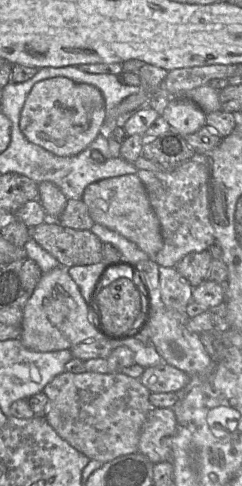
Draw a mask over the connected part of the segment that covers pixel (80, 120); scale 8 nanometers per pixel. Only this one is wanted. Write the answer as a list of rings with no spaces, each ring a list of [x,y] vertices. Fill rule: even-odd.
[[[53,77],[37,82],[29,92],[20,115],[20,130],[28,141],[60,156],[75,156],[86,149],[104,130],[105,101],[93,85],[77,83],[66,77]]]

